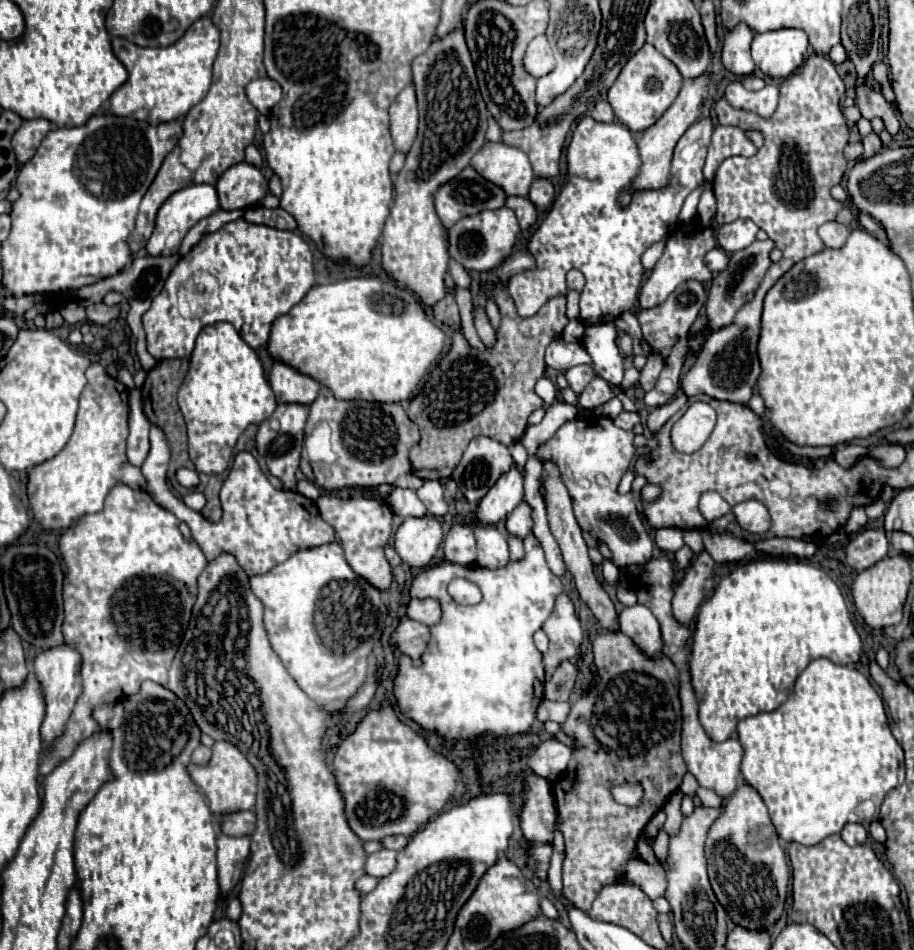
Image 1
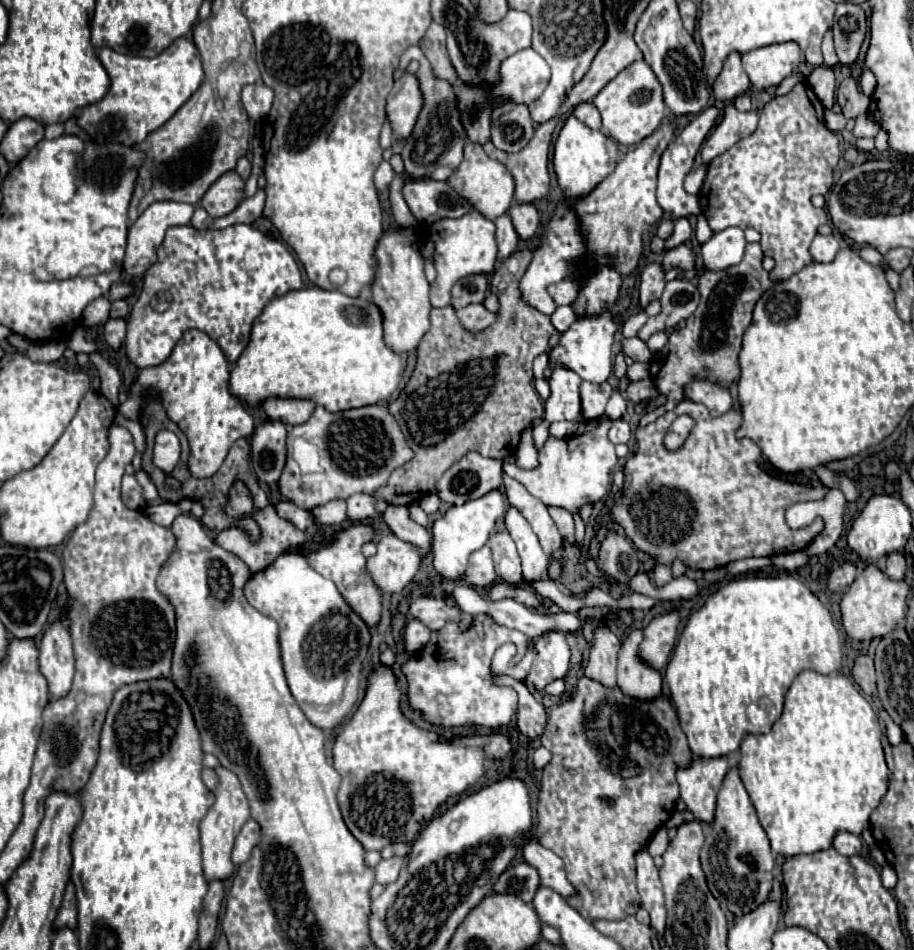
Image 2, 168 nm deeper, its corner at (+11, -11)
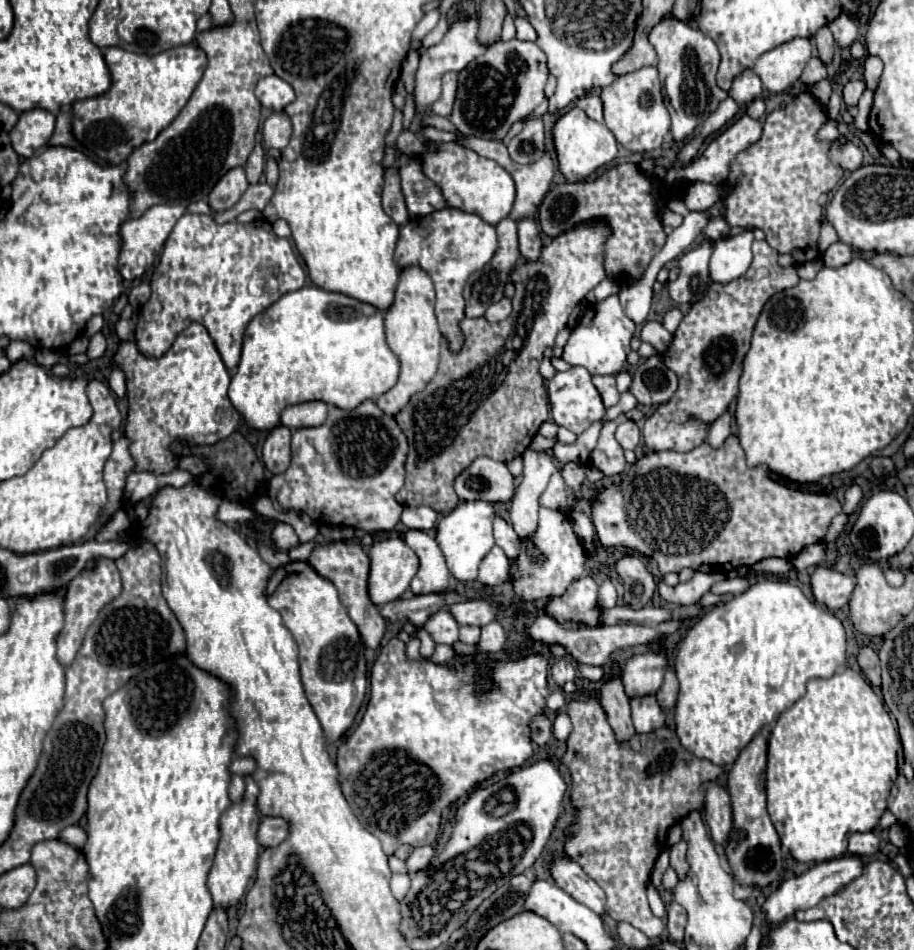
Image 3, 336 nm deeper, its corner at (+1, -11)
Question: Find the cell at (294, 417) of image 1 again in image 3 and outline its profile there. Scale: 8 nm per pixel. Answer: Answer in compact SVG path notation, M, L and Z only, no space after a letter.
M278 425L270 431L262 447L262 461L270 473L284 473L290 465L290 429Z

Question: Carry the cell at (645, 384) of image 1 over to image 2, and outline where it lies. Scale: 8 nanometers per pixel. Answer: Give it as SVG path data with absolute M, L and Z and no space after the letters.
M644 379L644 381L634 381L628 385L626 389L628 393L628 399L634 401L634 403L640 403L640 401L646 401L646 399L652 399L656 393L654 393L654 383L652 379Z

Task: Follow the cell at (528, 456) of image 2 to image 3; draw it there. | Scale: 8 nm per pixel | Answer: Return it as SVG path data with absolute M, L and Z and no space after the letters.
M528 449L524 453L522 481L514 493L510 507L512 525L520 537L528 537L534 533L538 525L538 497L546 489L552 473L556 473L556 465L544 451L536 453Z

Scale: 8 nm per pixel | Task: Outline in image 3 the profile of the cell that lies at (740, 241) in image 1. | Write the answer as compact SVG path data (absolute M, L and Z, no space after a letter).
M752 231L716 241L716 249L710 257L710 277L716 283L730 283L746 273L752 263L750 245L754 241Z

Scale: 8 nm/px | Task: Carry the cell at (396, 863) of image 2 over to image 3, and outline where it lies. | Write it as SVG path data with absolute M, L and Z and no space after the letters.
M424 845L424 847L416 847L414 853L408 857L406 865L410 871L420 871L426 869L430 863L430 857L434 855L434 847L432 845Z

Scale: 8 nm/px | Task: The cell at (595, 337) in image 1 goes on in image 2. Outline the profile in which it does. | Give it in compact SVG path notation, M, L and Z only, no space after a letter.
M604 313L600 317L590 319L576 319L572 327L562 335L560 345L550 353L550 367L564 365L578 373L584 381L590 383L604 383L612 373L612 343L614 343L616 323L612 313Z

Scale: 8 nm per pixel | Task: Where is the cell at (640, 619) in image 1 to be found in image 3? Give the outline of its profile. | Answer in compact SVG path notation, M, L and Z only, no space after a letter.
M654 695L632 699L630 707L632 707L632 721L636 733L650 733L656 731L658 727L664 727L666 713L662 711Z

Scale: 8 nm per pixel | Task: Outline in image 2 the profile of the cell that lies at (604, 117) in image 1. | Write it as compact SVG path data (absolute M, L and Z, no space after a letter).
M582 103L574 109L574 117L578 117L582 123L586 123L590 129L602 129L600 113L592 103Z

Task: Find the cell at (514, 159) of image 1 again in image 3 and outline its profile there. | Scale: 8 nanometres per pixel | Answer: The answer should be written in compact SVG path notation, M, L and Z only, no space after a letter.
M428 141L428 143L432 147L438 147L438 151L430 151L426 159L420 159L422 173L442 191L448 207L456 207L466 213L476 213L490 225L496 225L498 221L508 217L516 197L516 187L506 169L502 169L492 159L480 157L472 149L460 147L454 141L450 143Z

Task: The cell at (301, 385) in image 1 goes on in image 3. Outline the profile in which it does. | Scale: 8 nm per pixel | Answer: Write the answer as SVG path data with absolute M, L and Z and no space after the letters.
M324 401L298 403L282 411L282 425L286 425L288 429L318 427L326 421L326 415L328 415L328 405Z

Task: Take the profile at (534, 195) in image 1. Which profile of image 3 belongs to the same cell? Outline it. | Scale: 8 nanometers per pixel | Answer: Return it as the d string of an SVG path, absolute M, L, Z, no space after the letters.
M522 219L518 223L518 245L520 245L520 255L526 261L534 261L542 253L540 229L532 219Z

